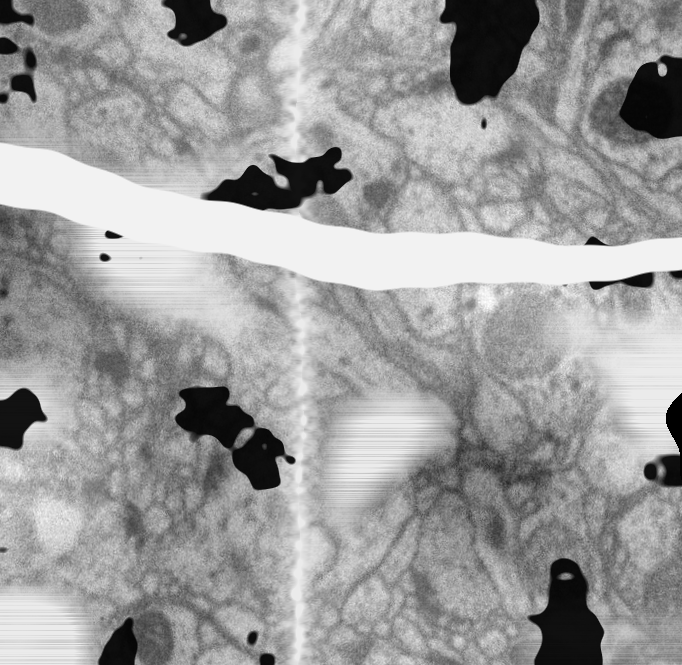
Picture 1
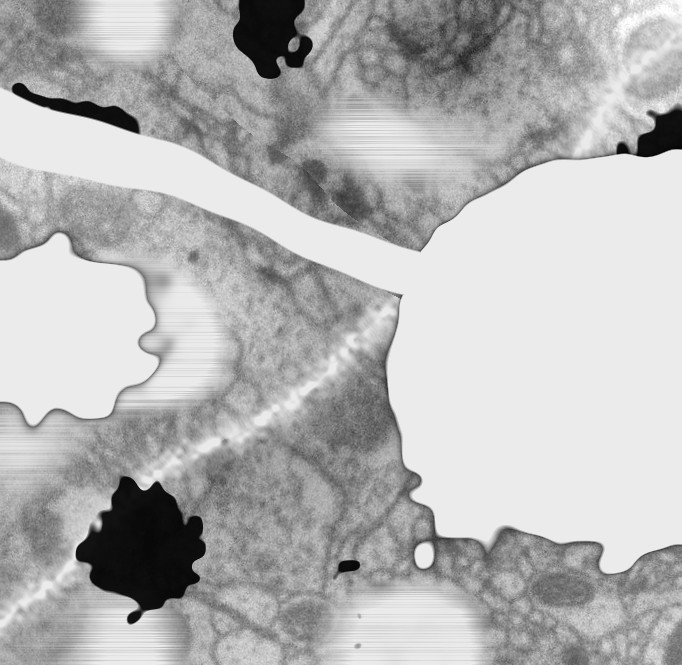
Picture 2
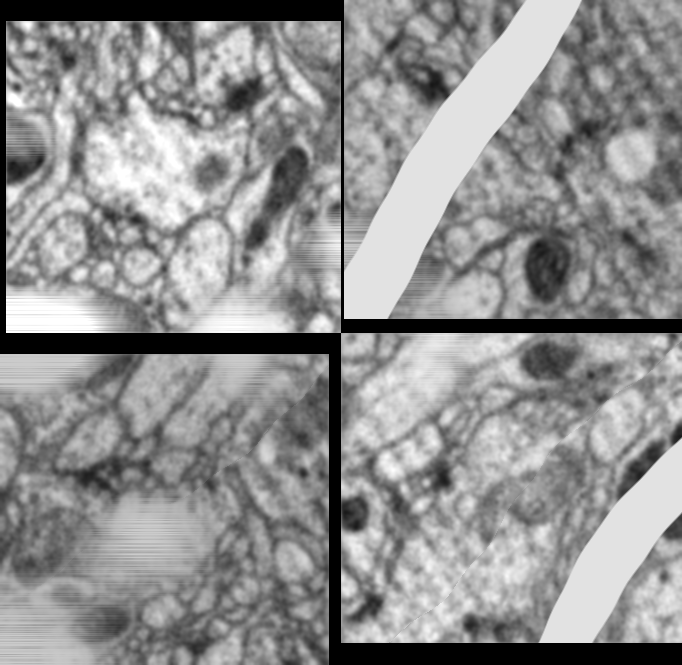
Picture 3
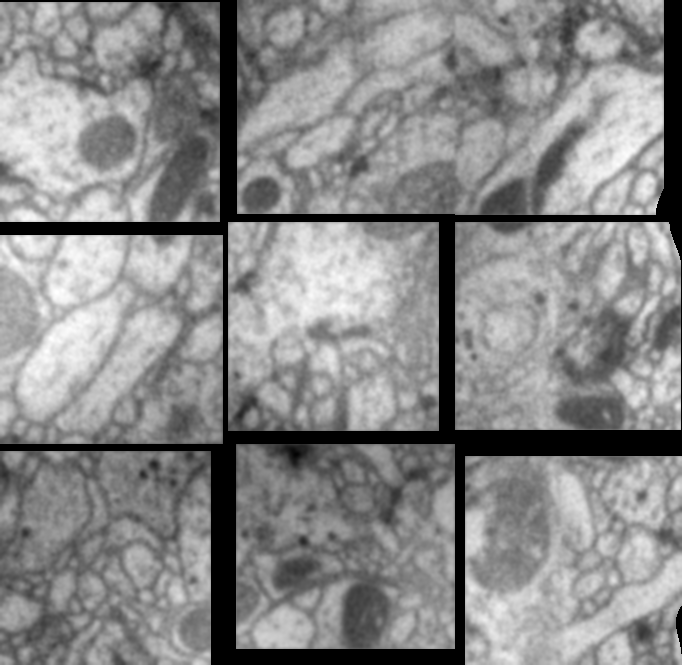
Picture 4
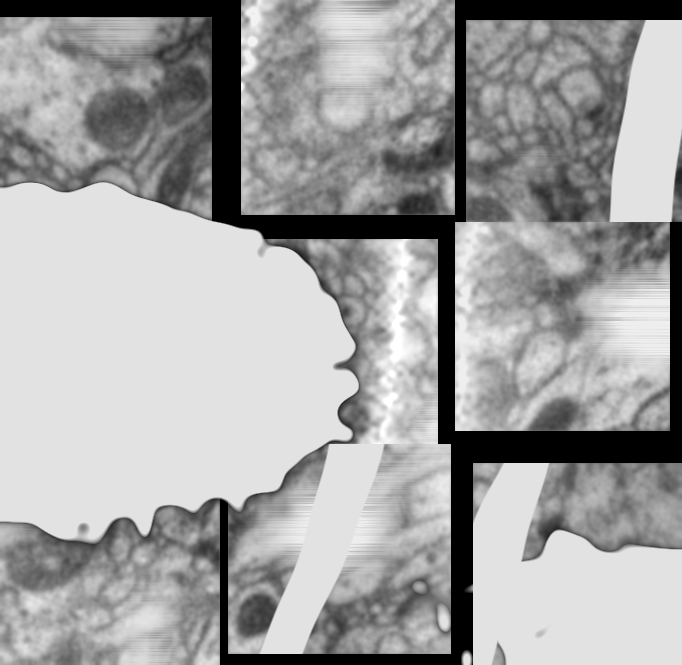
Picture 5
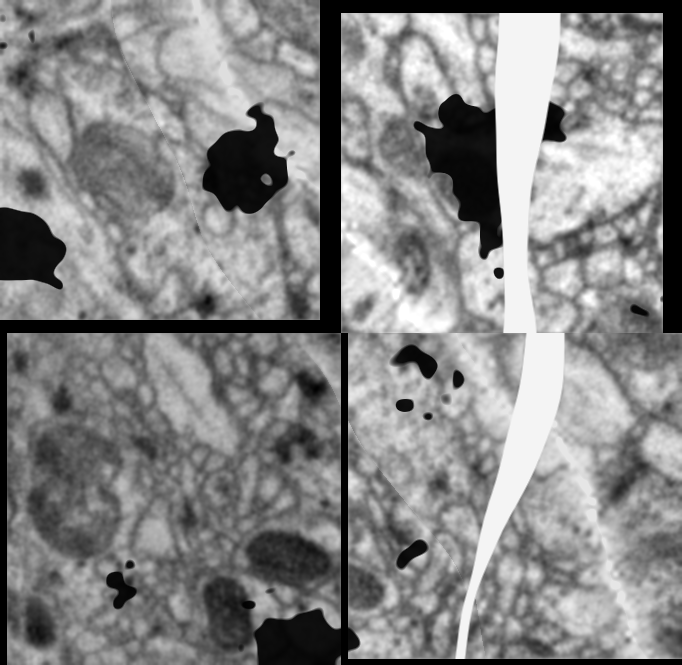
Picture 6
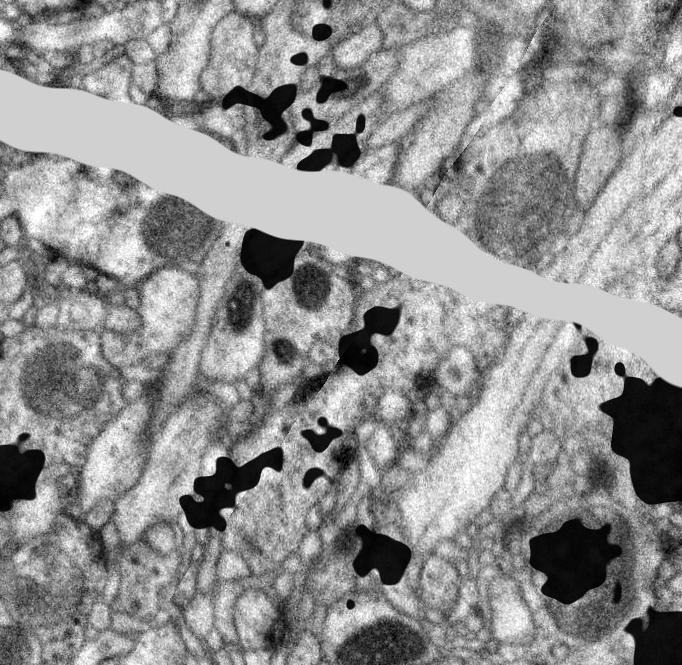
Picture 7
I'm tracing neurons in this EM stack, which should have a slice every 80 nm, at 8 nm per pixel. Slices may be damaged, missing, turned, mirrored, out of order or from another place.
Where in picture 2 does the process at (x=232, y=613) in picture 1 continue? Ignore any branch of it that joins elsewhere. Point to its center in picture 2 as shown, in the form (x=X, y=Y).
(x=255, y=606)

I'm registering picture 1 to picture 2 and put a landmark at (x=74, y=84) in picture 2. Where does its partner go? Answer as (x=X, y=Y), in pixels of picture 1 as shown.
(x=70, y=88)

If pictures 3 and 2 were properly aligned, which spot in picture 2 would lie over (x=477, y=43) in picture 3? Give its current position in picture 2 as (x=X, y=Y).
(x=195, y=417)

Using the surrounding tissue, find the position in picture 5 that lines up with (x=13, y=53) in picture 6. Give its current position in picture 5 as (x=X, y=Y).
(x=592, y=300)

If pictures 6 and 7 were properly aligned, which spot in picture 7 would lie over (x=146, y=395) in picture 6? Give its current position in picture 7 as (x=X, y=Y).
(x=513, y=472)

